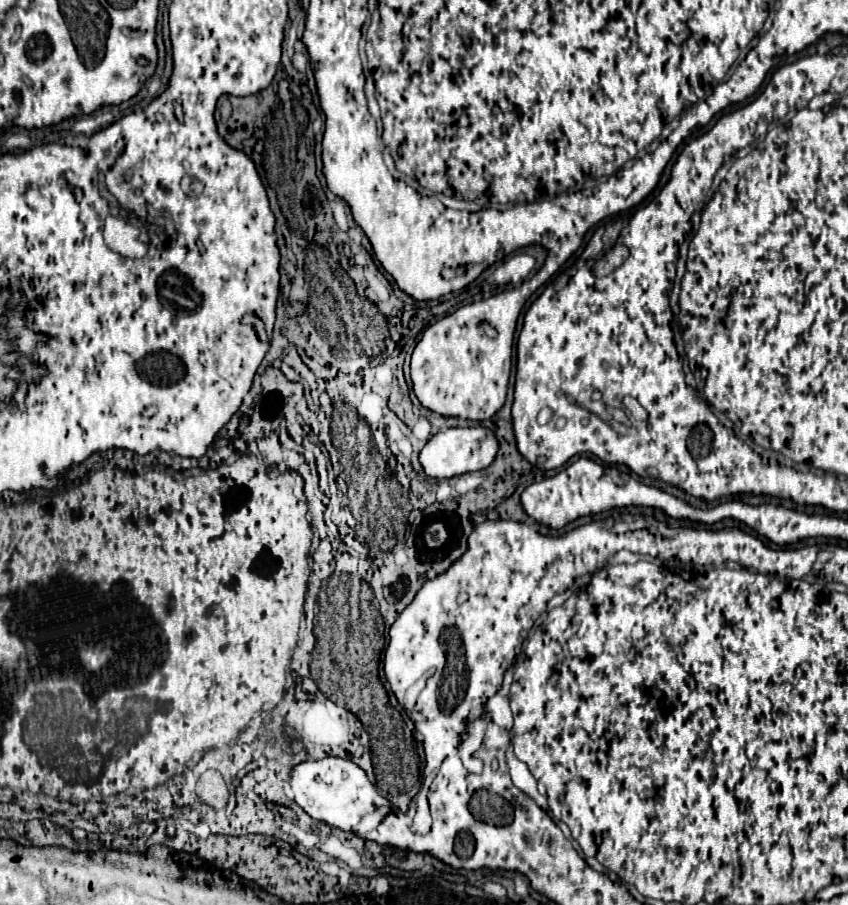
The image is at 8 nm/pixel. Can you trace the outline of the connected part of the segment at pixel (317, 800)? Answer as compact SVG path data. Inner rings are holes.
M326 757L320 761L304 761L292 769L290 787L296 803L316 821L324 821L342 831L358 833L360 821L380 807L387 807L388 801L374 791L366 773L352 761L340 757Z

